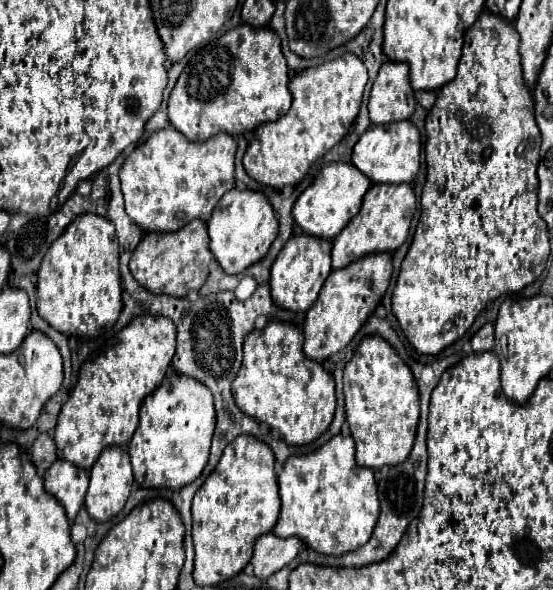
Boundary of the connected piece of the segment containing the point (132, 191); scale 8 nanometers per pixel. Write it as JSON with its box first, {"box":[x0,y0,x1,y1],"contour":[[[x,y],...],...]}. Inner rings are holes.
{"box":[120,126,236,232],"contour":[[[172,126],[154,132],[144,144],[140,144],[126,158],[120,170],[122,194],[128,216],[146,232],[176,232],[194,218],[206,222],[218,200],[234,186],[234,154],[236,154],[236,144],[226,132],[220,132],[218,136],[202,144],[190,142]]]}

